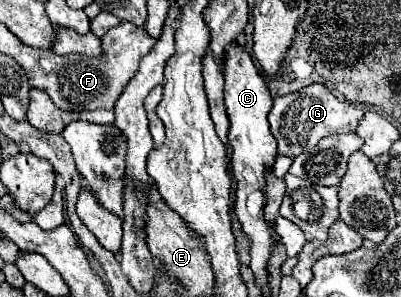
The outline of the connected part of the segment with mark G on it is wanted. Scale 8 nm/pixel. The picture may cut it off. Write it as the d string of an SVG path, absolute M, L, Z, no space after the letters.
M308 85L296 93L288 93L284 97L274 99L274 107L268 113L270 131L278 141L278 153L288 157L298 157L302 151L314 147L322 137L332 133L350 133L356 129L364 111L354 103L340 101L334 97L324 85Z

